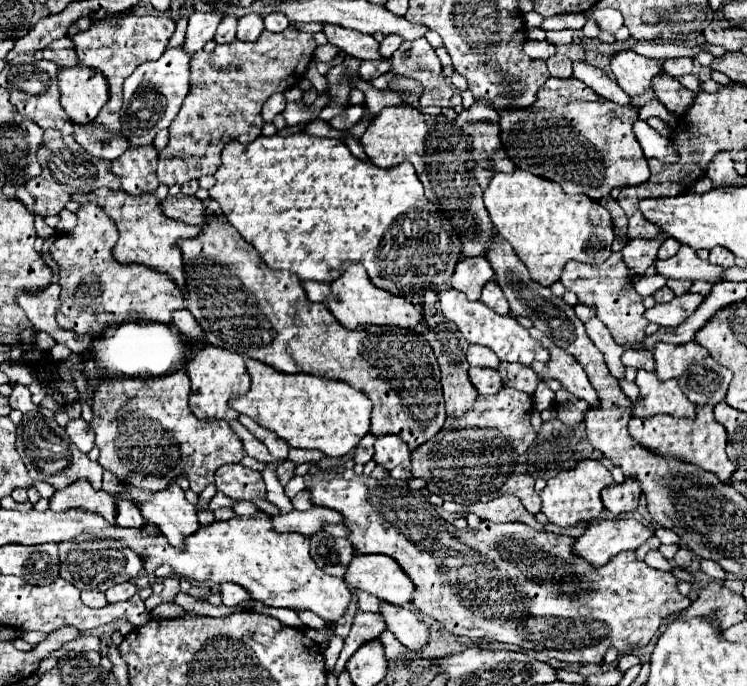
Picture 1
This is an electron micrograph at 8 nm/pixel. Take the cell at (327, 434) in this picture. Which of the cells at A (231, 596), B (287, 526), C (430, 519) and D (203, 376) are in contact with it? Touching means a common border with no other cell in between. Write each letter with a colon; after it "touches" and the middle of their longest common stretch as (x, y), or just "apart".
A: apart
B: apart
C: apart
D: touches (242, 394)

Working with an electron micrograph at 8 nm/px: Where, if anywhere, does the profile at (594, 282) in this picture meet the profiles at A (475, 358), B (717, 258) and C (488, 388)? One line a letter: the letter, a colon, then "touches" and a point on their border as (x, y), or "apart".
A: apart
B: apart
C: apart

